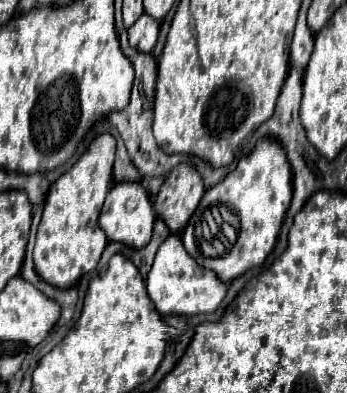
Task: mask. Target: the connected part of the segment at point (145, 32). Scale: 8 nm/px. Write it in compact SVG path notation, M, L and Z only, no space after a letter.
M142 14L130 28L128 28L130 46L138 52L152 52L156 38L158 38L158 22L146 14Z

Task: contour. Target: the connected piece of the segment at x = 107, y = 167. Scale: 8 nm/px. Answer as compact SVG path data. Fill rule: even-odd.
M110 134L98 136L82 158L64 172L48 192L34 246L34 266L38 276L56 288L70 288L76 284L82 276L82 268L94 270L102 250L106 248L108 238L98 226L98 214L112 186L114 152L114 138Z

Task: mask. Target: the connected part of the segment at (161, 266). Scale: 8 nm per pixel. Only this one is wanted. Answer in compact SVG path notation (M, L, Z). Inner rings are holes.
M168 236L154 258L154 264L148 272L146 290L150 300L154 302L160 314L178 314L178 316L192 316L192 314L210 314L216 312L220 302L226 296L226 284L216 278L214 272L200 268L196 260L184 250L182 240L178 236Z

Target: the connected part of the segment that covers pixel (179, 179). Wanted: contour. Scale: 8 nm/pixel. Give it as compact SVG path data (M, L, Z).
M180 164L166 176L154 200L154 212L166 222L172 234L178 234L188 224L204 192L200 174L192 166Z

